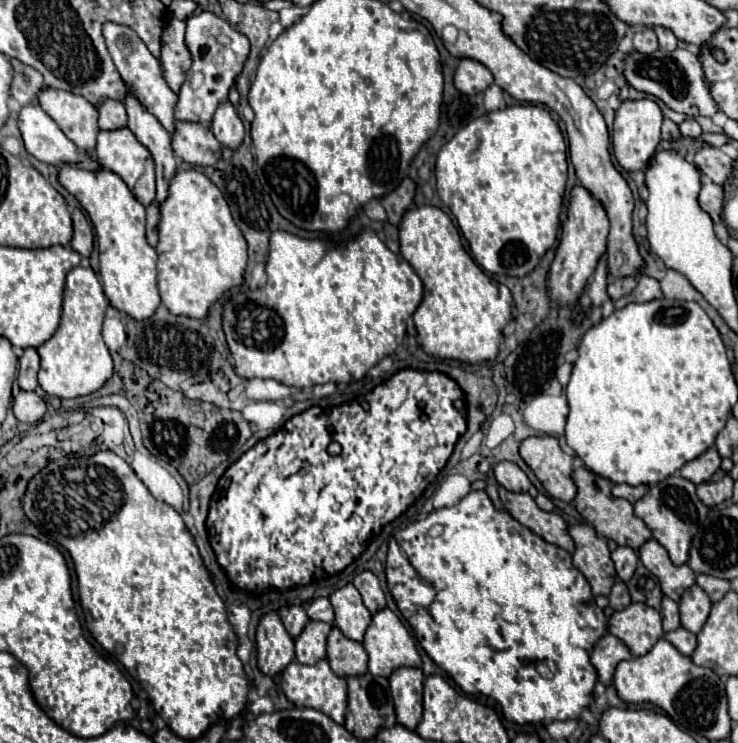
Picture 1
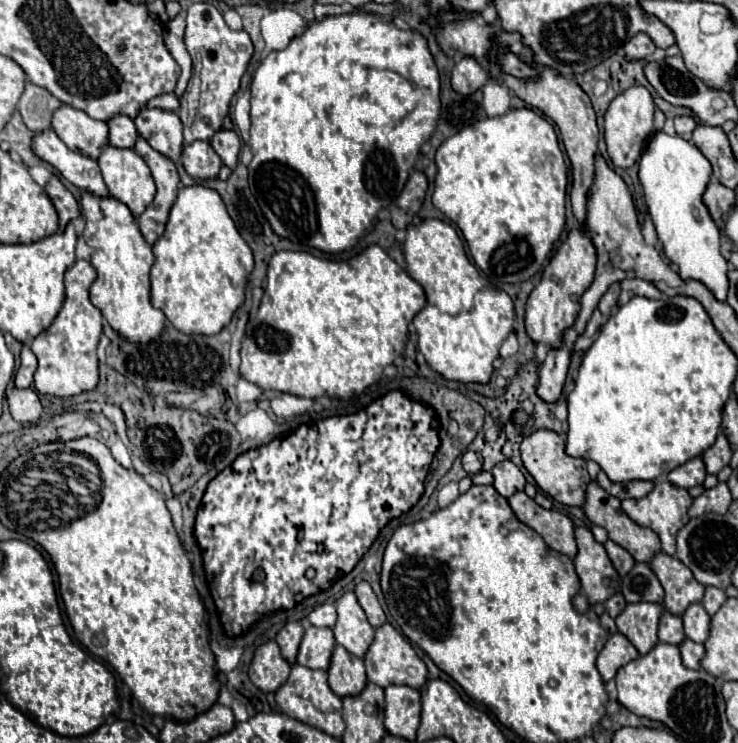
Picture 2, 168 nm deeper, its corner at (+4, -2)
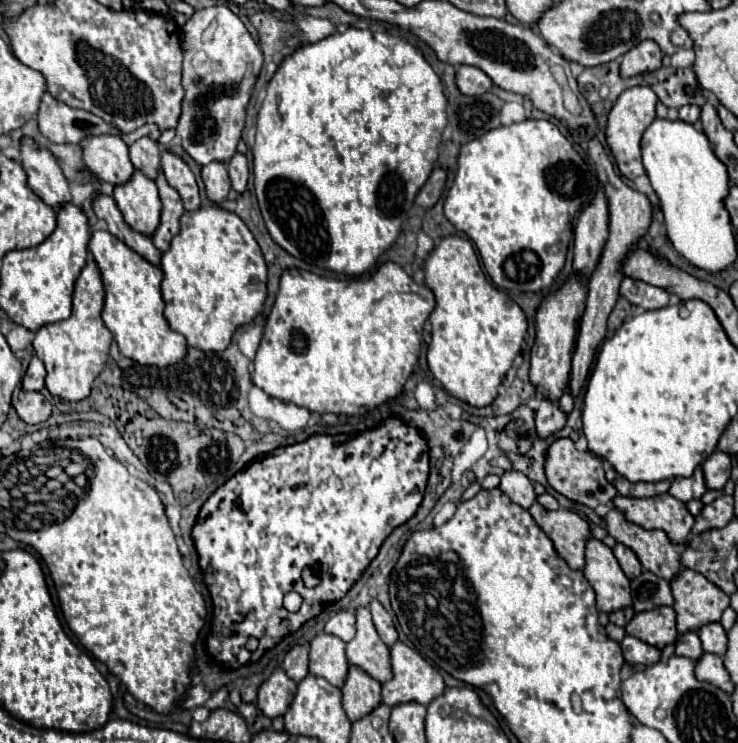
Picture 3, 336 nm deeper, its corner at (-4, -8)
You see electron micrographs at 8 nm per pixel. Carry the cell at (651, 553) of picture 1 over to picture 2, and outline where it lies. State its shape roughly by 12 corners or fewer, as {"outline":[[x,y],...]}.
{"outline":[[657,553],[651,569],[665,589],[665,609],[683,615],[705,585],[679,559]]}

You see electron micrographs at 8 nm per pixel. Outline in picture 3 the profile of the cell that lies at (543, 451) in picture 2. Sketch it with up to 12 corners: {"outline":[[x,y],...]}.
{"outline":[[555,439],[547,483],[575,503],[597,509],[617,495],[601,459]]}

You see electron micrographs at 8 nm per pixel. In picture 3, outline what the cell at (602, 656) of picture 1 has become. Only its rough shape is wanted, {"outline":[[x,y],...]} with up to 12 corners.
{"outline":[[627,635],[621,641],[625,663],[653,665],[661,651]]}

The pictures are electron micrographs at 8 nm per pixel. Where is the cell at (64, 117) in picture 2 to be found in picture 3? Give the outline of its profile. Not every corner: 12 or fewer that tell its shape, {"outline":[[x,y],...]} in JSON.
{"outline":[[85,135],[89,171],[111,185],[135,171],[119,135]]}

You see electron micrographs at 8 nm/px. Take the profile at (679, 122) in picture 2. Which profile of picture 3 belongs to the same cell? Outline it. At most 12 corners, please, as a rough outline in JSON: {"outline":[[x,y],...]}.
{"outline":[[695,105],[679,109],[679,121],[695,125],[701,109]]}

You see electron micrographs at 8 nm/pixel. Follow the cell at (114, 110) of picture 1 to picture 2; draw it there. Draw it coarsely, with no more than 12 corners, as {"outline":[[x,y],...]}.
{"outline":[[113,117],[109,143],[133,149],[139,133],[129,117]]}

